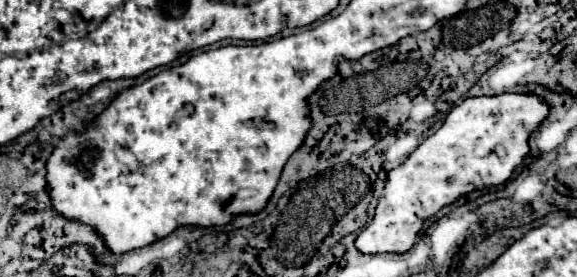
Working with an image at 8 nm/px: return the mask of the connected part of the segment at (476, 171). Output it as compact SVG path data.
M501 93L501 95L489 95L489 97L487 95L467 97L461 105L449 111L439 131L435 131L429 139L425 139L403 165L399 165L397 169L389 173L387 187L385 187L385 199L379 201L373 221L357 237L355 247L361 253L369 253L369 255L407 253L413 247L423 223L429 217L433 217L437 211L455 203L459 197L471 191L503 185L511 177L511 173L523 163L523 159L529 155L531 151L529 137L547 119L549 109L551 109L549 103L543 97L533 95L533 93Z

